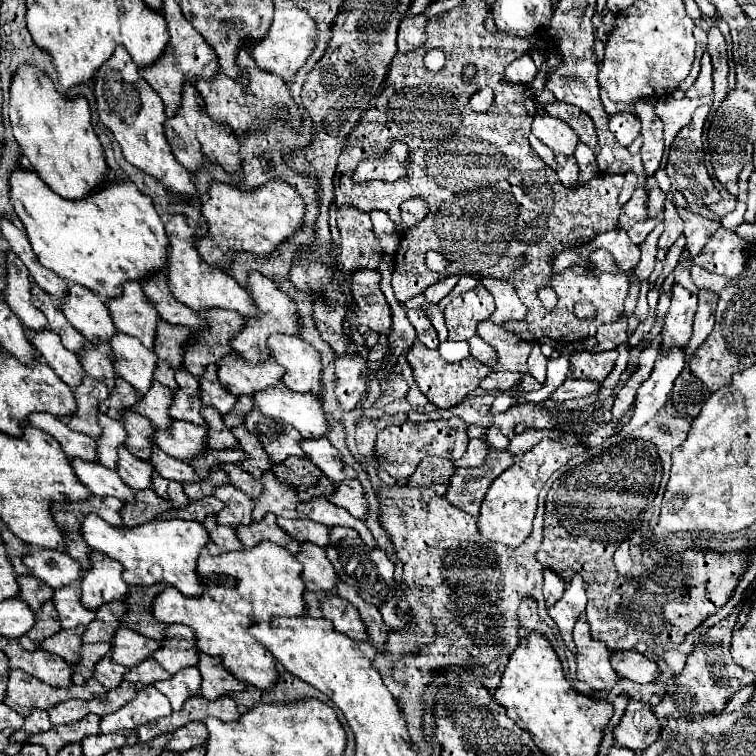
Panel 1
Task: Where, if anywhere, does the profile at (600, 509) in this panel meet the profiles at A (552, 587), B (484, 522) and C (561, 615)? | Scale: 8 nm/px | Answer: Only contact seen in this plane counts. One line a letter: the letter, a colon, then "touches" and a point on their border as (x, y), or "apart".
A: touches (555, 572)
B: touches (575, 456)
C: touches (584, 588)

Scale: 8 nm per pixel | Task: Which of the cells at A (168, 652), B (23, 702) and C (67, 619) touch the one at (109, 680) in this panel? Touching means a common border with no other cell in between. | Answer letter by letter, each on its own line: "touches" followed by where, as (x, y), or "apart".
A: apart
B: touches (99, 682)
C: apart

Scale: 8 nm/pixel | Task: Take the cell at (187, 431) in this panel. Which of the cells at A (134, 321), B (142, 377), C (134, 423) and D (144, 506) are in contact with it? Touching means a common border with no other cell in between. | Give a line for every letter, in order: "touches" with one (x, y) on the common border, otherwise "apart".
A: apart
B: apart
C: touches (151, 434)
D: apart

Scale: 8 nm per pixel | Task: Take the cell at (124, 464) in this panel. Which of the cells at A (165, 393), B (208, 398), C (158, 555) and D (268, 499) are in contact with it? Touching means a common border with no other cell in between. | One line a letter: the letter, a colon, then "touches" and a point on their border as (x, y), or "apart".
A: apart
B: apart
C: apart
D: apart

